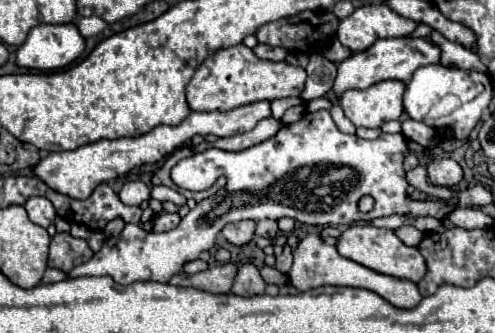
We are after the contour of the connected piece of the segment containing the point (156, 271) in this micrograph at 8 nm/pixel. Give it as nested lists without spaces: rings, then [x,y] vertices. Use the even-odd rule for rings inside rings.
[[[328,110],[306,112],[298,122],[282,126],[272,138],[240,152],[246,154],[230,154],[242,156],[238,162],[222,166],[228,178],[226,186],[198,202],[174,230],[144,232],[136,224],[126,224],[120,236],[108,238],[100,252],[88,262],[74,266],[68,276],[112,276],[118,284],[138,280],[168,282],[174,274],[182,272],[182,264],[196,260],[200,252],[214,246],[216,234],[226,224],[246,218],[258,222],[264,218],[280,220],[290,216],[304,224],[348,226],[350,222],[366,222],[392,214],[434,216],[444,220],[454,208],[454,204],[442,204],[438,200],[422,202],[408,198],[402,162],[410,148],[404,134],[380,134],[376,140],[362,140],[340,132]],[[366,194],[374,198],[374,208],[368,214],[358,210],[358,200]]]

